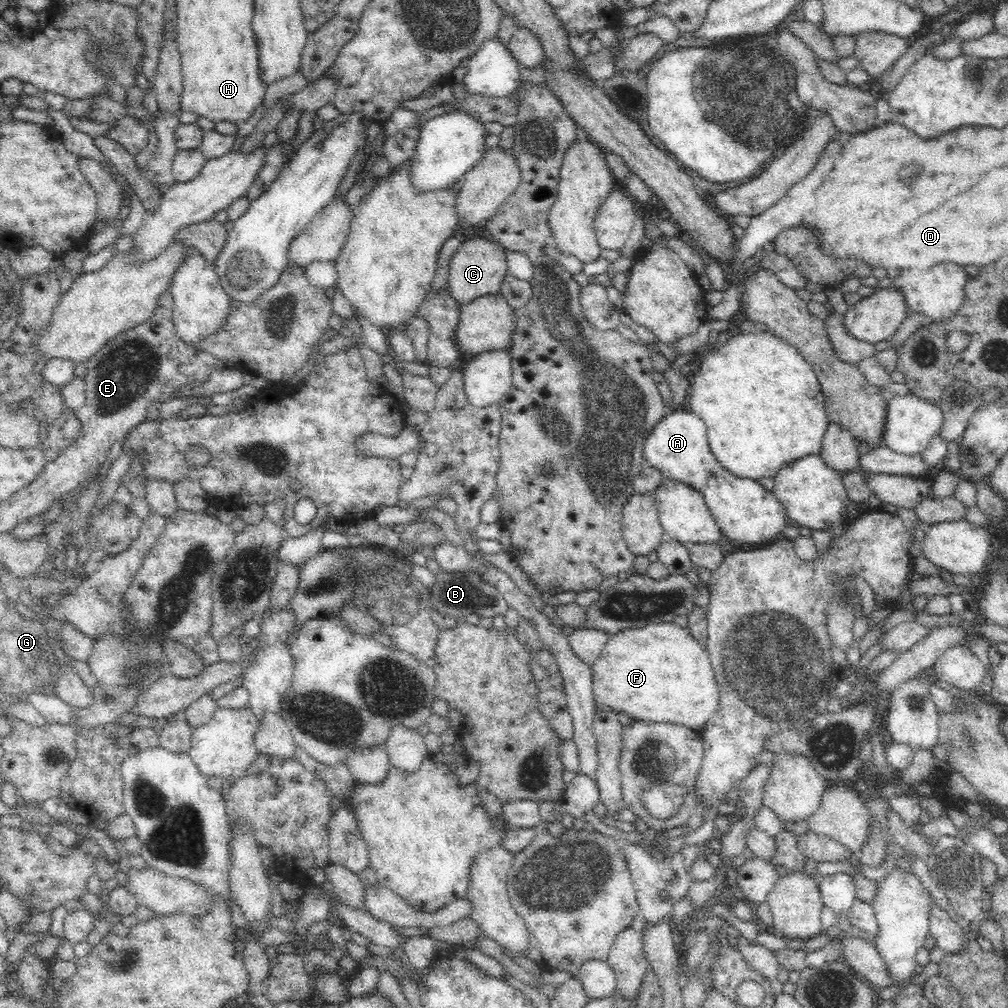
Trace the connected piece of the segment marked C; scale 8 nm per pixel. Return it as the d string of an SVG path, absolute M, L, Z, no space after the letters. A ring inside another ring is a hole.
M486 237L462 239L450 260L446 285L450 295L463 305L480 296L498 293L507 273L506 252L502 243Z

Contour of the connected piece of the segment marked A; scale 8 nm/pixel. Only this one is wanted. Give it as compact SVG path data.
M670 410L646 439L643 455L645 463L658 468L664 479L680 481L700 491L723 536L728 536L730 540L736 540L740 544L758 544L765 540L770 542L778 538L778 534L781 536L782 531L790 524L786 509L773 491L764 489L757 480L734 475L718 463L709 446L706 424L689 410Z

